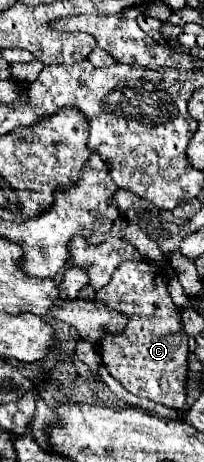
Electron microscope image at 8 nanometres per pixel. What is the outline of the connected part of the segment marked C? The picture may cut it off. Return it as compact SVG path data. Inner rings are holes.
M152 260L122 262L110 284L96 292L96 302L110 306L128 318L122 332L104 336L96 342L106 370L132 394L150 398L170 408L184 408L188 336L180 328L182 316L168 294L168 276L164 266Z

